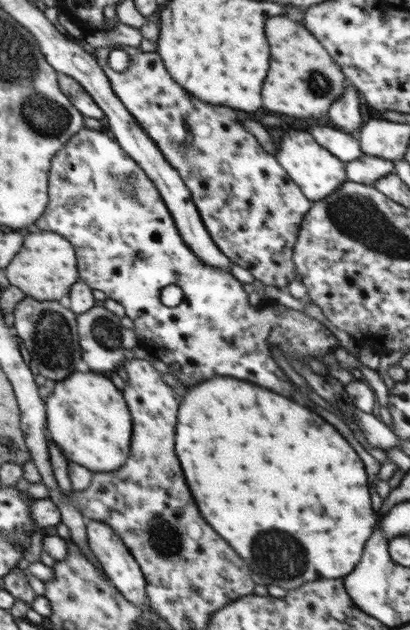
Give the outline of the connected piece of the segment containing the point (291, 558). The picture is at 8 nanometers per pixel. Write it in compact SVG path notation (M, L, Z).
M215 377L209 381L203 381L191 386L183 397L183 403L179 405L179 417L177 417L177 435L175 435L175 453L181 461L181 469L185 473L187 485L197 501L197 507L205 521L244 559L251 573L260 574L267 584L277 585L283 589L292 590L307 581L317 579L337 579L345 577L355 569L355 565L361 559L365 541L373 533L373 527L377 523L377 513L371 507L371 495L369 495L369 481L363 461L355 453L355 449L349 445L349 441L327 421L323 421L317 413L309 411L307 407L301 407L293 403L287 397L281 397L269 389L257 387L247 381L237 381L231 377Z

